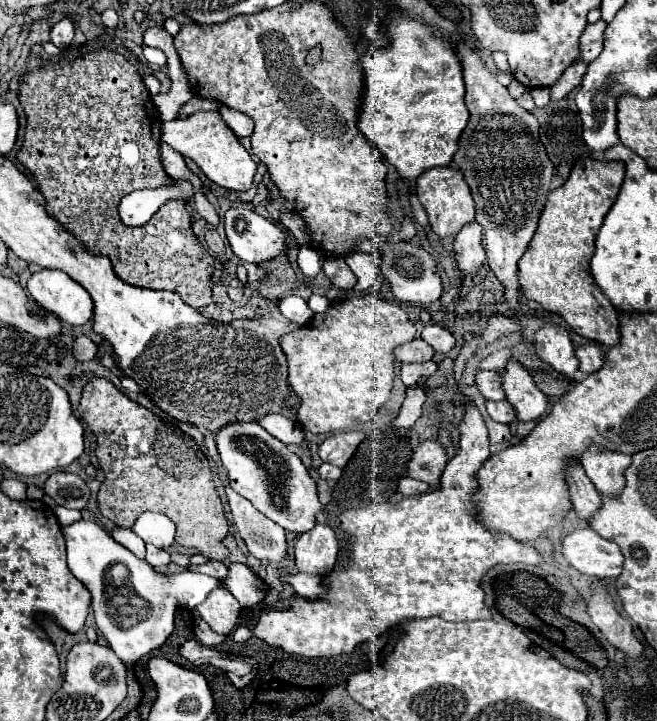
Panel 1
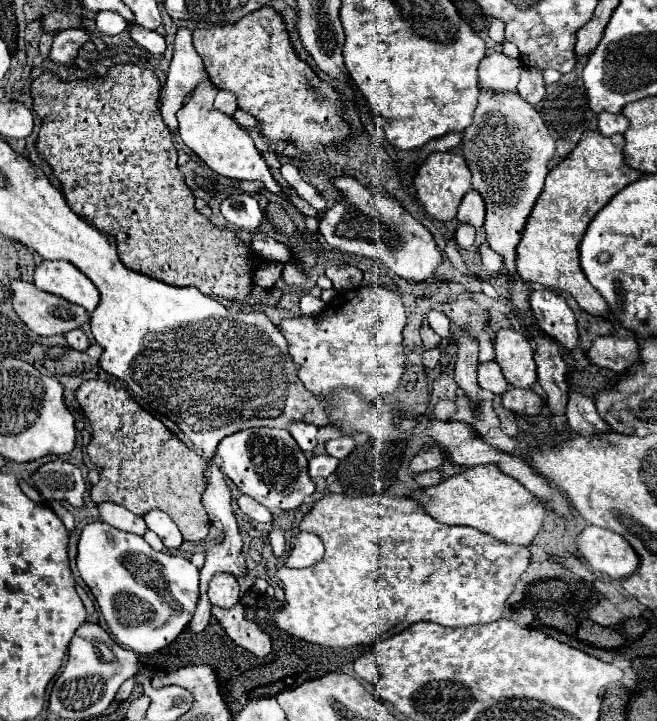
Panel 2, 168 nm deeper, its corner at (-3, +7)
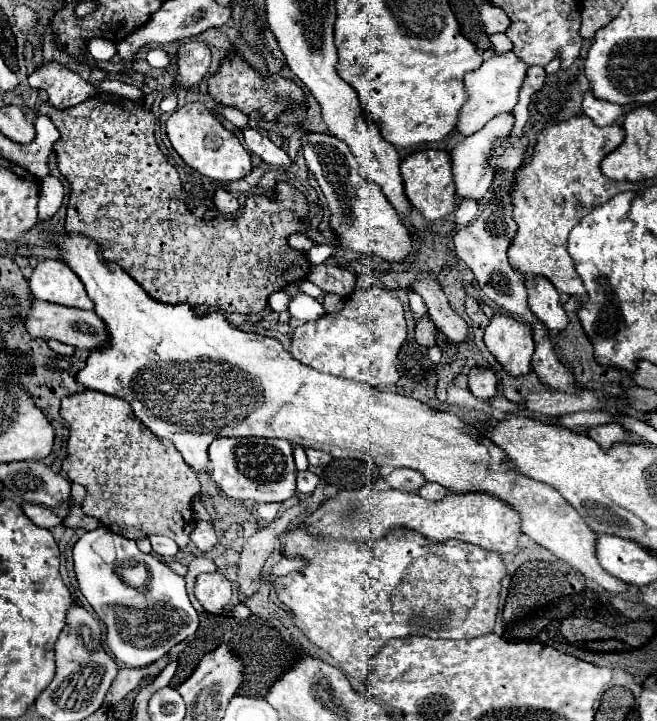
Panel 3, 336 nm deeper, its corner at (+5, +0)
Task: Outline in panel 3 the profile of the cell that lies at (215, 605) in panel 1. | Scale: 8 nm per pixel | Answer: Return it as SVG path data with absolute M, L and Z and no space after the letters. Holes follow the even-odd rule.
M218 571L200 573L196 577L196 599L208 613L222 613L222 609L230 603L230 597L232 585Z

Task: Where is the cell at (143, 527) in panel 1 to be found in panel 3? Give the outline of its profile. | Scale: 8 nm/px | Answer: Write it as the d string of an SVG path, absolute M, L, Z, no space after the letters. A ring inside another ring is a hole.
M152 535L150 541L152 541L154 553L160 555L160 557L174 557L174 555L178 553L178 545L176 545L170 537L164 537L164 535Z

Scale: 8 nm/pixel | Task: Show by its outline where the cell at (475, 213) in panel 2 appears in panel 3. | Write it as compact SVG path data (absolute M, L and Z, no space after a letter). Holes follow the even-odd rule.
M500 113L492 121L488 121L484 125L484 129L476 131L472 137L466 137L462 143L458 143L452 149L452 171L454 171L456 195L460 199L480 201L488 193L488 189L490 189L490 185L494 181L494 171L492 171L492 167L488 163L492 159L492 153L494 153L496 145L510 135L512 125L514 125L514 115L512 113Z

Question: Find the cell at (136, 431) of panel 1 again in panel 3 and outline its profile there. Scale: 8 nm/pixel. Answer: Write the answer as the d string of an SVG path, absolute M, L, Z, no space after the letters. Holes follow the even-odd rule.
M84 391L74 393L62 399L60 417L68 423L68 447L66 457L62 461L62 469L66 477L74 483L80 483L88 489L88 497L84 499L84 513L98 519L112 533L128 537L128 539L144 539L148 535L166 535L178 543L178 547L188 545L190 533L194 531L194 513L192 513L192 497L200 491L200 483L196 473L184 463L180 453L158 439L150 429L146 429L140 421L136 421L132 407L128 401L112 395L104 395L100 391Z

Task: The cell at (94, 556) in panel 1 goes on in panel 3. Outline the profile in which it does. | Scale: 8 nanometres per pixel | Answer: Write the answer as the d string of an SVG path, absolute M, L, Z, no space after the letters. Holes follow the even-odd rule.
M106 527L88 531L74 545L74 571L82 595L108 629L106 643L110 651L126 667L148 667L164 657L174 645L194 637L198 613L186 595L184 577L170 571L170 567L154 555L142 553L136 547L136 541L124 539ZM152 621L172 621L172 637L160 637L160 641L152 641L152 645L136 647L130 639L154 637L158 631Z

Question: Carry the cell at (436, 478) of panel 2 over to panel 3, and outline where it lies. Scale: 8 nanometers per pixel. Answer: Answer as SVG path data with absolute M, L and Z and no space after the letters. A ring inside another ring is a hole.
M424 483L424 487L418 491L418 495L424 497L424 499L442 501L448 495L448 491L442 485L436 485L436 483Z

